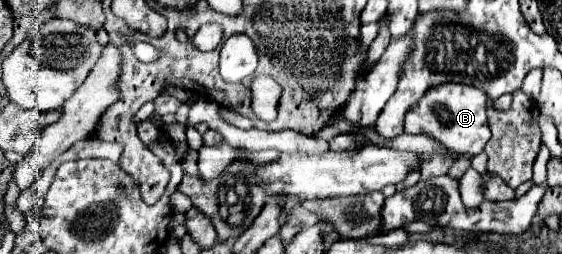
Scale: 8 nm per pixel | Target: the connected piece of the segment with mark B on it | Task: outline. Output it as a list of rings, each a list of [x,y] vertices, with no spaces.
[[[446,83],[426,89],[422,101],[412,105],[406,113],[406,133],[426,133],[428,137],[440,141],[446,149],[456,153],[478,155],[484,151],[484,145],[490,139],[488,119],[486,119],[486,93],[474,85]]]

